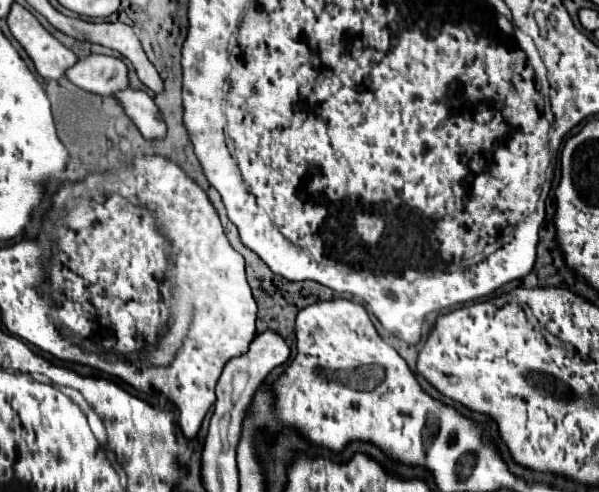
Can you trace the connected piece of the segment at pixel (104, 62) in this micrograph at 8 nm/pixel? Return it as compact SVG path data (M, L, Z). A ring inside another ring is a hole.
M100 54L78 60L78 64L66 72L66 78L78 88L100 96L114 96L116 92L130 88L128 66L120 58Z

